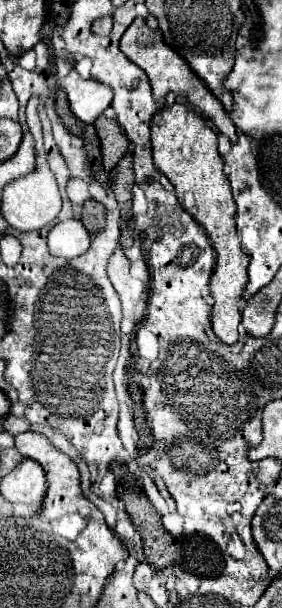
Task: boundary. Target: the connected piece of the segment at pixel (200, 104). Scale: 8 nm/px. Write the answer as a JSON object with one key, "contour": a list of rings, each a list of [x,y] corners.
{"contour":[[[138,18],[136,22],[132,22],[132,26],[120,38],[120,52],[130,62],[134,62],[138,68],[142,68],[146,72],[152,92],[158,98],[166,98],[166,94],[170,94],[170,92],[176,94],[178,98],[184,98],[188,104],[192,104],[192,108],[196,108],[196,112],[200,112],[204,118],[208,118],[212,122],[216,132],[228,136],[230,142],[236,144],[238,134],[236,134],[236,126],[234,126],[230,114],[224,110],[224,106],[218,102],[218,98],[212,98],[212,94],[208,94],[208,90],[204,90],[204,82],[198,82],[198,78],[192,74],[192,70],[188,70],[188,66],[184,66],[184,62],[180,62],[180,56],[174,50],[168,50],[164,46],[162,34],[158,28],[154,30],[146,24],[146,20]]]}

